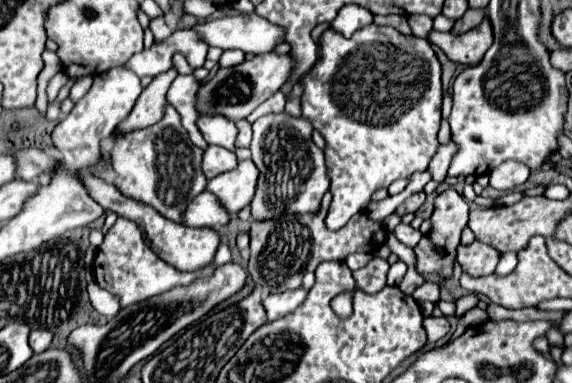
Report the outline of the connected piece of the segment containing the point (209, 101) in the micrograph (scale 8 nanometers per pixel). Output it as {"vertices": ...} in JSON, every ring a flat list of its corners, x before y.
{"vertices":[[258,54,254,58,246,58,242,64,232,68,216,68,216,74,200,84,196,92,196,112,200,116,224,116,232,122,246,118,260,106,268,96,272,96,290,74,290,58,288,54]]}

